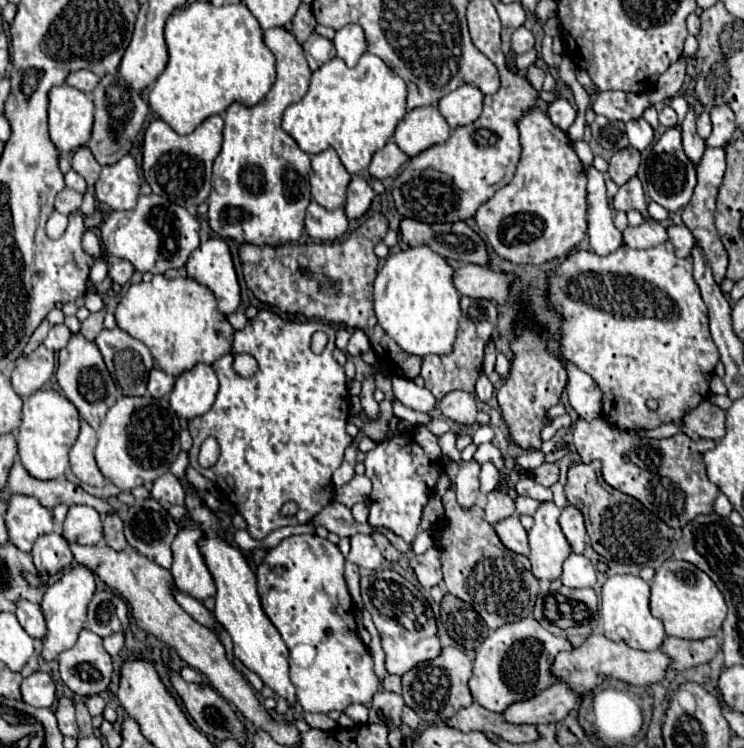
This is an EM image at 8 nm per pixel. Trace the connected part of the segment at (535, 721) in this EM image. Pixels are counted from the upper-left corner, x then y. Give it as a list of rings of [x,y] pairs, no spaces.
[[[566,681],[554,683],[550,689],[542,691],[540,695],[520,701],[510,705],[504,711],[506,721],[510,723],[530,723],[530,725],[540,725],[540,723],[556,723],[562,721],[576,705],[582,701],[582,695],[576,693]]]

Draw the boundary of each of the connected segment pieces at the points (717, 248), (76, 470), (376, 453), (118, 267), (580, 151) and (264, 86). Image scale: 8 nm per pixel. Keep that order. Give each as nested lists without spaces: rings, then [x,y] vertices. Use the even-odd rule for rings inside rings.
[[[706,147],[704,155],[702,155],[702,161],[698,163],[698,185],[694,189],[694,195],[692,199],[688,201],[688,205],[684,207],[682,211],[682,221],[684,225],[690,229],[690,233],[694,235],[696,243],[702,247],[706,259],[710,259],[710,265],[712,265],[712,273],[714,273],[714,279],[718,283],[722,283],[724,275],[726,275],[726,267],[728,267],[728,255],[726,255],[726,249],[716,233],[716,227],[714,227],[714,207],[716,207],[716,195],[718,195],[718,189],[720,189],[720,183],[722,183],[722,177],[724,177],[724,171],[726,171],[726,151],[724,147]]]
[[[80,421],[80,435],[70,449],[70,469],[82,483],[102,487],[104,477],[94,461],[94,447],[96,431],[86,421]]]
[[[416,425],[414,431],[394,435],[366,453],[366,477],[372,481],[372,493],[368,499],[372,527],[386,527],[400,535],[406,543],[412,543],[418,535],[422,507],[428,501],[430,491],[436,485],[438,475],[444,471],[444,457],[438,447],[438,437],[432,435],[426,425]]]
[[[114,257],[114,259],[110,259],[110,263],[108,263],[108,275],[110,275],[110,279],[112,279],[114,283],[124,285],[124,283],[128,283],[128,281],[132,279],[132,275],[134,275],[134,265],[130,265],[130,261],[126,261],[126,259]]]
[[[576,141],[576,143],[574,143],[574,151],[576,151],[576,155],[578,155],[578,159],[582,161],[584,167],[590,167],[590,165],[592,165],[592,151],[590,151],[588,143]]]
[[[196,1],[176,11],[164,29],[168,63],[150,89],[150,107],[178,135],[192,133],[204,119],[224,113],[232,103],[254,107],[270,91],[276,69],[256,17],[244,3],[214,7]]]

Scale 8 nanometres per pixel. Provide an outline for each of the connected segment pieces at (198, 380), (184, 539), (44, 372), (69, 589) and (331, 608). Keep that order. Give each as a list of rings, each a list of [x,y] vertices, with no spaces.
[[[198,363],[194,369],[176,379],[176,385],[170,393],[170,405],[180,417],[194,419],[212,407],[216,391],[218,379],[212,367]]]
[[[186,527],[180,529],[174,543],[172,543],[172,553],[174,553],[174,563],[170,567],[170,573],[174,577],[174,585],[202,601],[210,595],[216,595],[214,579],[206,567],[204,555],[198,547],[198,541],[202,539],[202,531],[198,527]]]
[[[44,345],[30,355],[20,355],[12,367],[12,387],[20,397],[36,393],[54,375],[54,353]]]
[[[82,565],[64,571],[60,581],[56,581],[54,585],[50,585],[46,589],[46,593],[42,597],[42,603],[40,603],[40,609],[42,609],[44,619],[46,619],[46,635],[42,639],[42,651],[40,651],[42,661],[50,663],[62,651],[74,647],[74,643],[78,639],[78,633],[84,629],[86,609],[88,609],[88,603],[90,603],[94,591],[96,591],[94,573],[90,569],[86,569],[86,567],[82,567]]]
[[[294,535],[294,537],[288,537],[284,539],[280,545],[276,545],[274,549],[268,551],[266,559],[262,561],[262,565],[256,569],[256,577],[258,577],[258,595],[262,599],[262,609],[264,613],[268,615],[268,619],[274,623],[274,627],[280,631],[288,651],[290,651],[290,681],[292,685],[296,687],[296,695],[298,695],[298,703],[302,705],[304,711],[310,711],[310,713],[328,713],[332,709],[336,711],[344,711],[348,705],[352,703],[370,703],[374,693],[378,691],[378,677],[374,673],[374,663],[372,663],[372,657],[370,657],[370,651],[368,647],[360,641],[358,633],[356,633],[356,609],[354,609],[354,603],[350,599],[350,593],[346,589],[346,581],[344,581],[344,555],[340,553],[340,549],[330,543],[328,539],[322,539],[318,535]]]

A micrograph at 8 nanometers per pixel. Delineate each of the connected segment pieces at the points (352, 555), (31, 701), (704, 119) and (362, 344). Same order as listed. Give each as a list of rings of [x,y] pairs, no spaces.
[[[354,535],[352,539],[352,549],[348,553],[348,561],[356,563],[358,567],[364,567],[364,569],[380,569],[384,565],[384,557],[382,553],[378,551],[374,539],[370,535]]]
[[[36,671],[30,677],[26,677],[20,689],[22,689],[22,699],[32,707],[52,707],[56,699],[54,681],[44,671]]]
[[[702,113],[702,115],[698,117],[698,123],[696,123],[696,127],[698,127],[698,135],[700,135],[702,139],[708,139],[708,137],[710,137],[710,133],[712,133],[710,115],[708,115],[708,113]]]
[[[356,329],[356,331],[352,333],[352,337],[350,337],[350,341],[348,341],[346,351],[348,351],[350,355],[362,355],[362,353],[366,353],[368,349],[370,349],[370,341],[368,341],[366,333],[364,333],[362,329]]]

